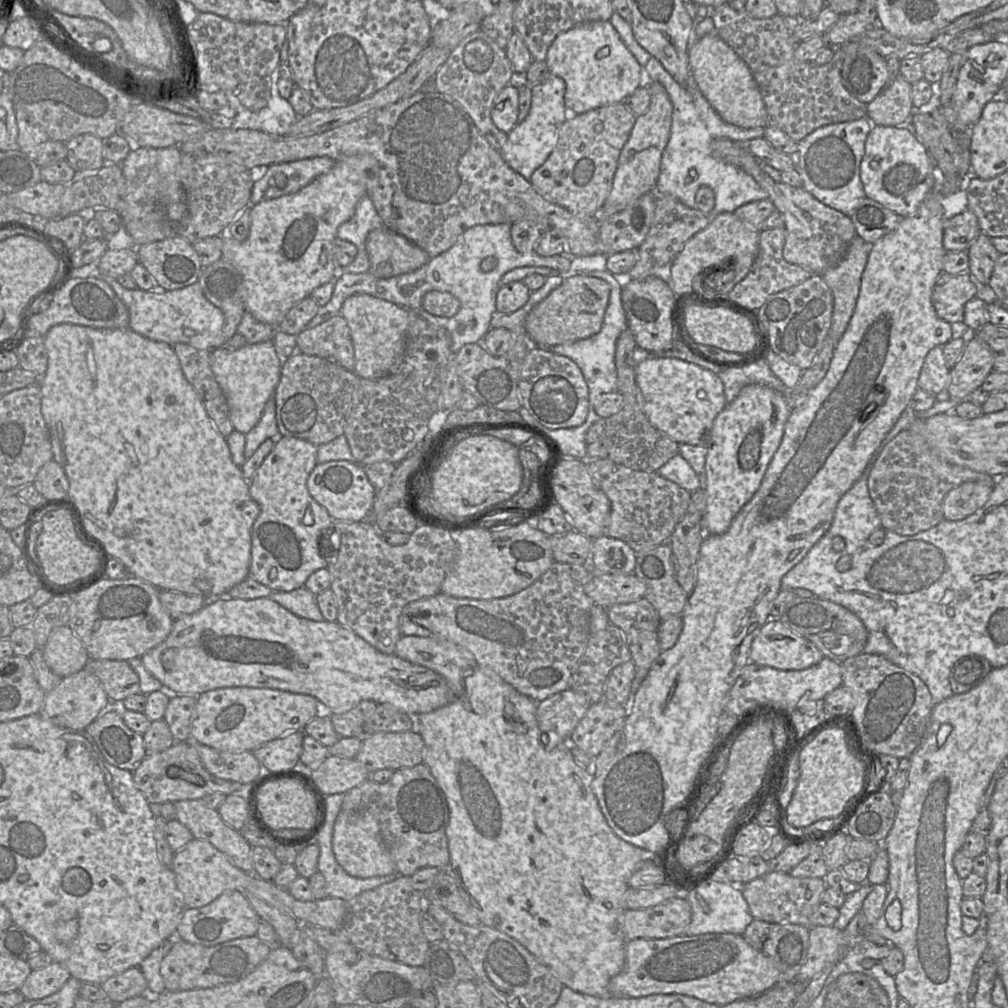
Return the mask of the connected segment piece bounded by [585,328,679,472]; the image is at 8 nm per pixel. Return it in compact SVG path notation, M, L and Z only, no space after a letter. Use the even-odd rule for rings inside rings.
M627 328L616 342L615 364L619 392L623 396L622 409L595 422L586 433L587 459L609 459L633 470L656 472L679 453L678 443L654 427L644 412L644 398L635 379L636 364L633 352L637 343L632 331Z

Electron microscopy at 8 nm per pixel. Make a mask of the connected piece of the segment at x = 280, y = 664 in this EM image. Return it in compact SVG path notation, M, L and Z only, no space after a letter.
M228 596L208 600L207 603L193 614L183 615L174 620L172 630L168 637L156 647L148 650L142 657L144 667L163 685L176 691L179 695L200 694L224 687L252 687L252 688L270 688L291 693L308 694L315 697L323 710L330 713L345 713L357 706L361 701L370 700L377 704L390 704L396 709L416 717L420 714L432 712L451 700L451 692L446 679L435 671L424 666L416 665L399 658L395 654L384 654L363 638L358 636L349 628L339 624L337 621L313 621L294 615L292 612L273 601L269 597L257 599L239 599Z

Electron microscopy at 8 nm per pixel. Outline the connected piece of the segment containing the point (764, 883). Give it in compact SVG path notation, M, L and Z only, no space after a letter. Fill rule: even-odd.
M768 872L740 887L755 920L811 928L810 916L822 903L821 895L827 884L824 878L792 877L787 872Z

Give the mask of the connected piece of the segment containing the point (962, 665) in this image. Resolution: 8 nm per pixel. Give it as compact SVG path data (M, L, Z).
M969 654L960 658L950 673L954 694L963 694L980 684L993 669L990 662L979 655Z

